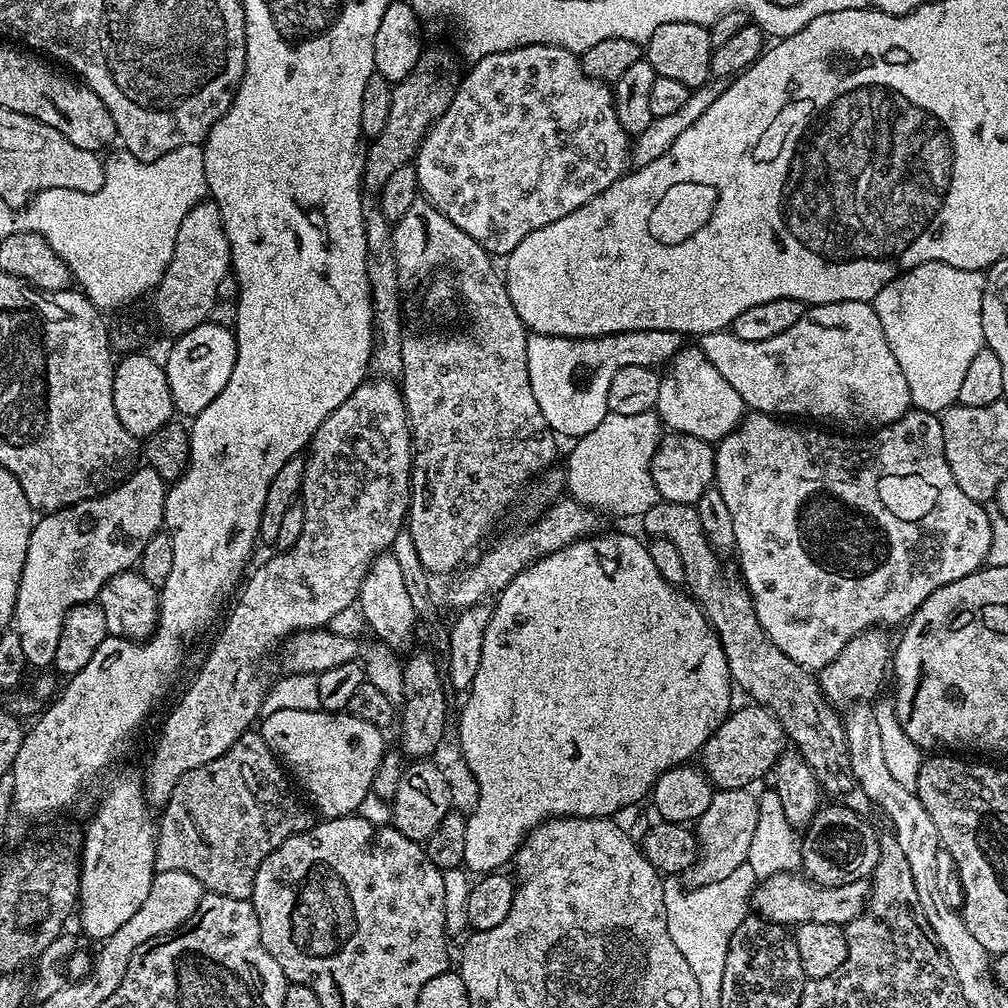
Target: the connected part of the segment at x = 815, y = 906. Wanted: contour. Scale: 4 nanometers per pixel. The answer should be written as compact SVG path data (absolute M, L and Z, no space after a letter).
M779 872L773 876L765 876L757 883L752 892L751 907L757 917L773 924L799 926L810 922L838 924L846 926L858 914L862 914L868 903L868 880L846 882L842 886L822 886L815 884L803 874L796 872Z

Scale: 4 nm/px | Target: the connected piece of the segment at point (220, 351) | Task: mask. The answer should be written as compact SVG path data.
M205 322L194 330L183 332L171 341L168 360L163 361L164 373L170 386L172 407L187 418L195 418L222 394L222 386L230 382L230 374L236 361L236 333L223 324Z

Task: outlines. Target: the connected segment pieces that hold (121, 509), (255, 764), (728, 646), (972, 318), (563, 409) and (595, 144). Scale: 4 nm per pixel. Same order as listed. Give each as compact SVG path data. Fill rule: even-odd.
M140 466L133 471L127 480L116 485L110 492L105 492L103 496L95 496L89 500L83 500L77 504L71 504L69 508L63 508L57 512L49 512L41 515L39 519L32 525L32 533L30 534L30 542L26 550L26 562L22 570L22 578L18 586L18 594L16 595L16 614L14 617L14 630L18 634L18 642L22 642L22 654L26 654L29 665L36 670L44 670L54 662L54 649L58 646L58 634L62 634L62 622L66 618L66 614L74 606L79 604L87 604L95 601L100 595L102 586L106 582L110 582L110 578L114 578L114 574L122 574L137 567L142 550L146 548L146 542L150 542L150 538L154 538L156 532L164 528L164 493L166 491L166 482L160 477L153 468Z
M256 730L244 732L242 738L238 738L226 754L214 758L214 762L206 762L206 766L198 766L198 770L182 774L182 778L178 778L178 786L174 786L174 794L170 794L168 804L158 816L156 871L182 870L186 874L194 874L208 892L251 900L258 866L262 866L264 859L278 850L286 838L302 834L314 823L310 808L308 813L307 806L296 801L295 794L288 789L287 779L289 777L276 753L266 746Z
M669 500L657 502L646 510L642 517L644 528L649 537L661 536L674 544L682 558L686 570L684 584L693 600L699 604L704 616L716 632L722 650L726 654L732 683L748 695L747 699L754 704L769 708L780 719L784 735L794 743L795 751L803 756L804 761L814 770L816 781L821 789L828 792L844 807L864 814L873 807L870 798L862 794L850 767L850 754L846 750L846 734L841 715L830 707L824 693L820 691L819 679L809 669L798 666L762 630L758 614L754 614L754 602L743 579L735 575L728 576L726 569L720 565L721 557L715 548L710 546L698 522L695 507L690 504L679 504ZM736 579L736 580L735 580ZM837 712L837 714L835 713Z
M926 262L894 278L889 284L882 286L882 290L876 295L874 307L878 322L882 322L886 342L890 342L890 350L894 350L898 366L902 366L902 374L906 374L906 386L910 386L913 409L943 414L957 403L962 378L966 378L966 370L974 359L974 354L985 347L980 313L985 279L983 271L971 272L942 262Z
M662 330L615 332L613 336L588 336L584 340L572 336L529 335L526 362L534 398L538 398L538 406L557 437L585 436L608 416L610 378L614 378L622 366L656 368L660 364L667 365L681 350L680 340L681 333Z
M523 44L520 48L483 56L471 67L468 73L463 73L446 114L442 114L432 123L432 127L424 135L420 149L416 151L416 182L423 199L433 204L450 222L454 222L458 230L470 234L470 238L474 238L474 242L482 245L493 257L504 258L516 249L518 242L522 242L526 234L534 234L534 230L542 230L542 226L550 226L550 222L566 218L566 214L578 210L578 206L588 204L590 198L594 198L625 175L630 168L630 136L620 125L613 89L604 81L587 76L582 70L577 53L553 44Z

